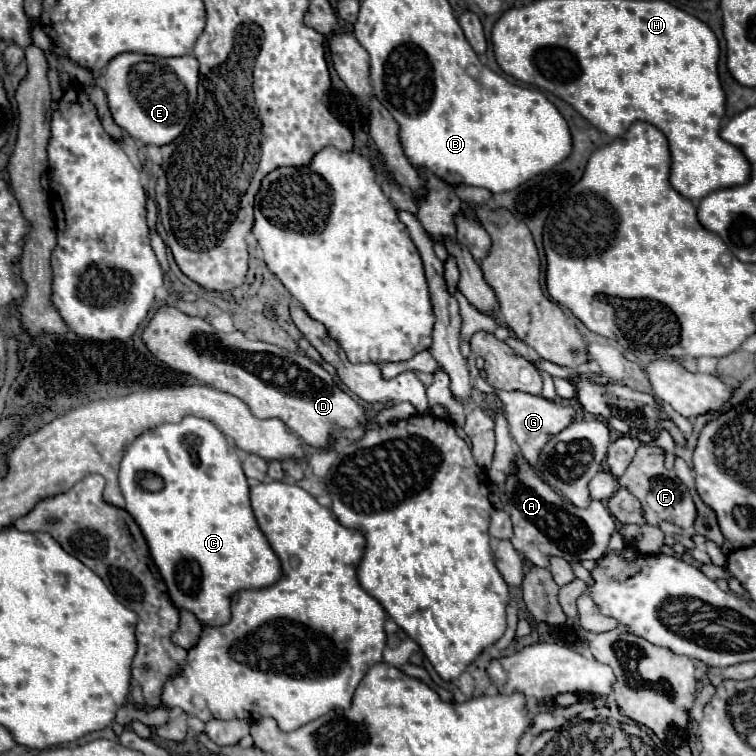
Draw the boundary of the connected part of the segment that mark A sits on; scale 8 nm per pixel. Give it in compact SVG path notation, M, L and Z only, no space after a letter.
M517 457L515 475L507 477L503 485L507 495L507 511L513 519L513 545L533 565L549 567L549 557L563 557L569 563L581 563L585 559L601 559L607 551L609 539L615 531L615 517L605 503L591 501L587 509L565 503L533 469Z

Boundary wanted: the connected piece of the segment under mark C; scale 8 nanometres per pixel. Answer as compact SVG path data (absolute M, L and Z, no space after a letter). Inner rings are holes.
M187 417L183 419L181 423L163 423L151 431L145 431L143 435L139 435L139 439L135 439L135 443L131 443L131 447L127 447L125 451L125 457L121 461L121 469L119 469L119 485L121 485L121 493L125 497L125 509L133 515L133 519L137 521L137 525L141 527L145 539L147 539L147 545L149 545L149 551L151 551L151 557L169 589L169 595L173 599L173 603L189 613L193 613L199 623L203 625L213 625L213 627L221 627L225 625L229 619L231 619L231 595L241 591L241 589L263 589L263 587L271 587L279 577L281 577L281 563L279 563L279 557L275 555L275 551L271 549L267 537L263 535L263 531L259 529L257 525L257 519L253 515L253 509L251 509L251 503L249 503L249 485L247 485L247 477L241 469L241 461L235 453L229 451L229 443L225 439L225 435L211 423L211 421L205 421L205 419L199 419L199 417ZM149 477L157 477L161 479L161 489L157 491L149 491L143 487L143 481L147 481Z

